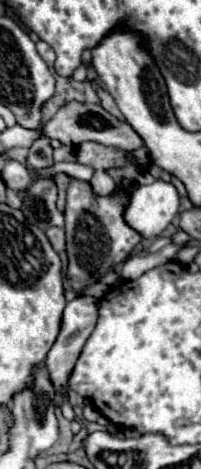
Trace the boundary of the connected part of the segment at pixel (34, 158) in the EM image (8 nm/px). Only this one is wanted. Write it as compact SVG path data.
M47 137L37 139L37 141L31 145L29 151L31 151L31 153L29 153L29 157L27 157L27 165L29 165L31 169L37 171L37 169L43 169L43 167L53 165L53 149L51 149Z

